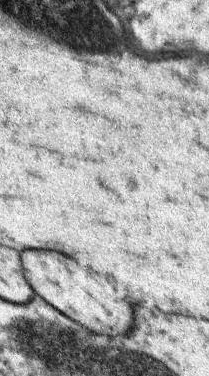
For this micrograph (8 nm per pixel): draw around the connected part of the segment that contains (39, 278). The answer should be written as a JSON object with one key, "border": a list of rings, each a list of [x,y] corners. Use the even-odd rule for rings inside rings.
{"border":[[[26,249],[20,252],[22,270],[27,283],[40,298],[55,307],[79,325],[95,334],[123,335],[129,331],[133,321],[131,305],[123,299],[105,297],[101,285],[91,277],[89,271],[81,269],[71,257],[57,251]],[[59,259],[59,261],[57,261]]]}

